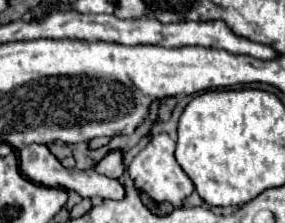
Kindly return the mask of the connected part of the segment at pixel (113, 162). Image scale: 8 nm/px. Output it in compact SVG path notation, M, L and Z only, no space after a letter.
M111 151L97 167L95 167L101 175L107 175L107 177L113 177L113 179L117 179L117 177L121 177L121 173L123 173L123 155L121 155L121 151Z

